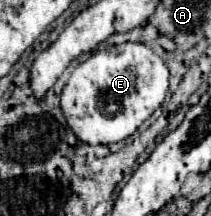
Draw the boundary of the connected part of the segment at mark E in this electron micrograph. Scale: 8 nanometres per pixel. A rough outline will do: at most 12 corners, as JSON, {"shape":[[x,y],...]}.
{"shape":[[145,44],[93,52],[61,92],[85,144],[131,136],[165,100]]}

